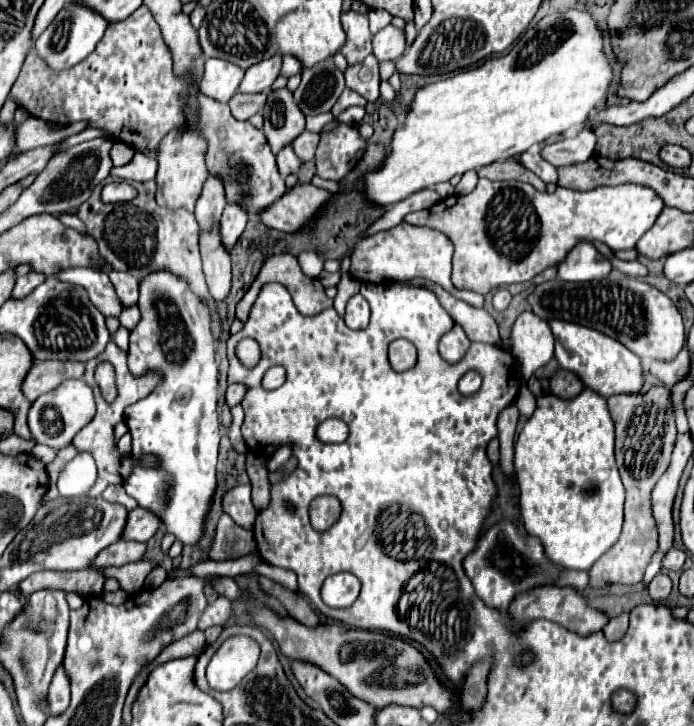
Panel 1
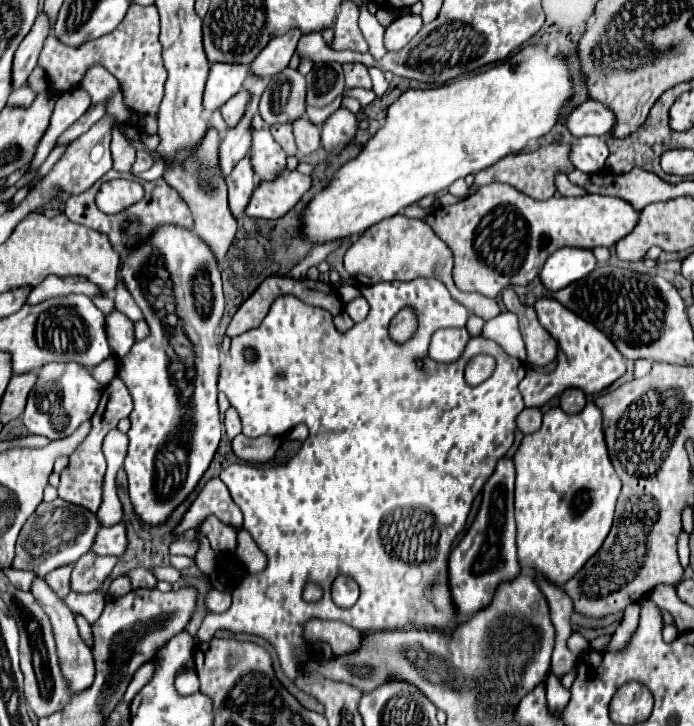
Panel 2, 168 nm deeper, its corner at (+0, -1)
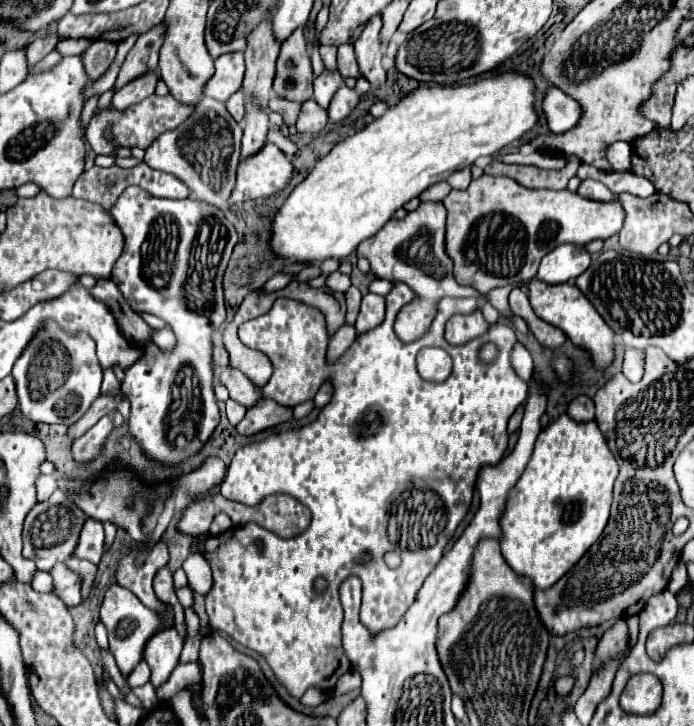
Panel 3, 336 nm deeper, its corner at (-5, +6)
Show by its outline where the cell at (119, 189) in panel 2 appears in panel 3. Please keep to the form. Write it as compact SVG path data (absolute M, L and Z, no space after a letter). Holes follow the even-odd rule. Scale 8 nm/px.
M132 185L132 187L128 187L128 189L124 189L124 191L120 193L120 197L116 199L116 203L114 203L112 209L110 209L110 215L112 215L114 223L120 227L122 235L124 235L124 249L122 249L122 255L118 257L118 261L114 263L112 281L118 285L120 293L124 295L126 303L130 305L130 309L134 309L137 313L146 312L156 317L162 317L162 319L172 327L172 331L174 331L176 337L178 337L178 345L176 345L174 351L162 351L162 349L156 347L154 343L146 345L146 355L144 355L140 361L136 361L136 365L132 365L132 367L126 371L126 379L124 379L124 383L122 383L122 393L124 393L124 395L130 399L130 403L132 403L132 413L130 413L130 419L128 419L130 433L136 437L136 441L140 443L140 447L144 449L144 453L146 453L150 459L160 461L160 463L180 463L180 461L188 459L190 455L194 455L194 453L208 441L208 437L212 435L212 431L216 429L216 425L218 425L218 421L220 421L220 409L218 409L218 401L216 401L214 389L212 389L214 373L212 373L212 337L210 337L210 335L212 335L212 323L226 319L224 293L222 293L222 277L224 277L224 269L226 269L226 265L228 265L228 259L230 259L230 255L232 255L232 249L234 249L236 241L238 241L238 233L236 233L236 229L234 229L234 225L232 225L232 213L226 213L226 211L222 211L222 209L216 209L214 205L208 205L208 203L204 203L204 201L190 199L190 197L186 197L186 199L154 197L154 195L150 195L148 191L140 189L138 185ZM192 257L202 259L202 273L194 275L194 283L198 285L196 289L198 289L198 295L200 295L200 303L198 303L198 299L196 299L196 303L192 303L192 301L186 303L186 295L184 295L184 291L182 291L182 287L184 287L184 283L186 283L186 279L188 279L188 267L190 267L190 259L192 259Z

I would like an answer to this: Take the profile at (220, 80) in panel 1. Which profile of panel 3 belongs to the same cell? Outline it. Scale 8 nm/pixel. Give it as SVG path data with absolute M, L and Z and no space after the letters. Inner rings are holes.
M228 53L214 59L216 73L204 87L204 95L226 103L240 87L244 79L244 55Z

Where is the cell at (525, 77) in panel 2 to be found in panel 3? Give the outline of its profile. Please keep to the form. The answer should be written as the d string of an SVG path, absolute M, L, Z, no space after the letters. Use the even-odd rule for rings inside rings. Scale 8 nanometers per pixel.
M514 71L458 87L432 85L416 89L398 105L390 107L382 117L336 143L332 151L310 169L306 179L294 187L272 219L272 237L268 241L272 253L280 259L296 259L304 263L348 257L364 239L378 233L378 229L382 229L404 203L418 197L426 187L472 165L478 157L494 155L504 145L518 141L530 131L538 121L532 101L534 81L528 75Z

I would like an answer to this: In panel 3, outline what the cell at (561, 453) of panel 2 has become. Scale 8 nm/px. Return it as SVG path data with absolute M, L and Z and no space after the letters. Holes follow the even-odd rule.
M562 415L546 429L542 429L524 473L508 493L506 507L500 517L500 547L506 563L518 575L532 579L536 589L552 587L572 565L576 565L576 561L604 531L610 515L612 485L616 481L616 473L616 459L612 457L596 421L576 423L568 415Z

